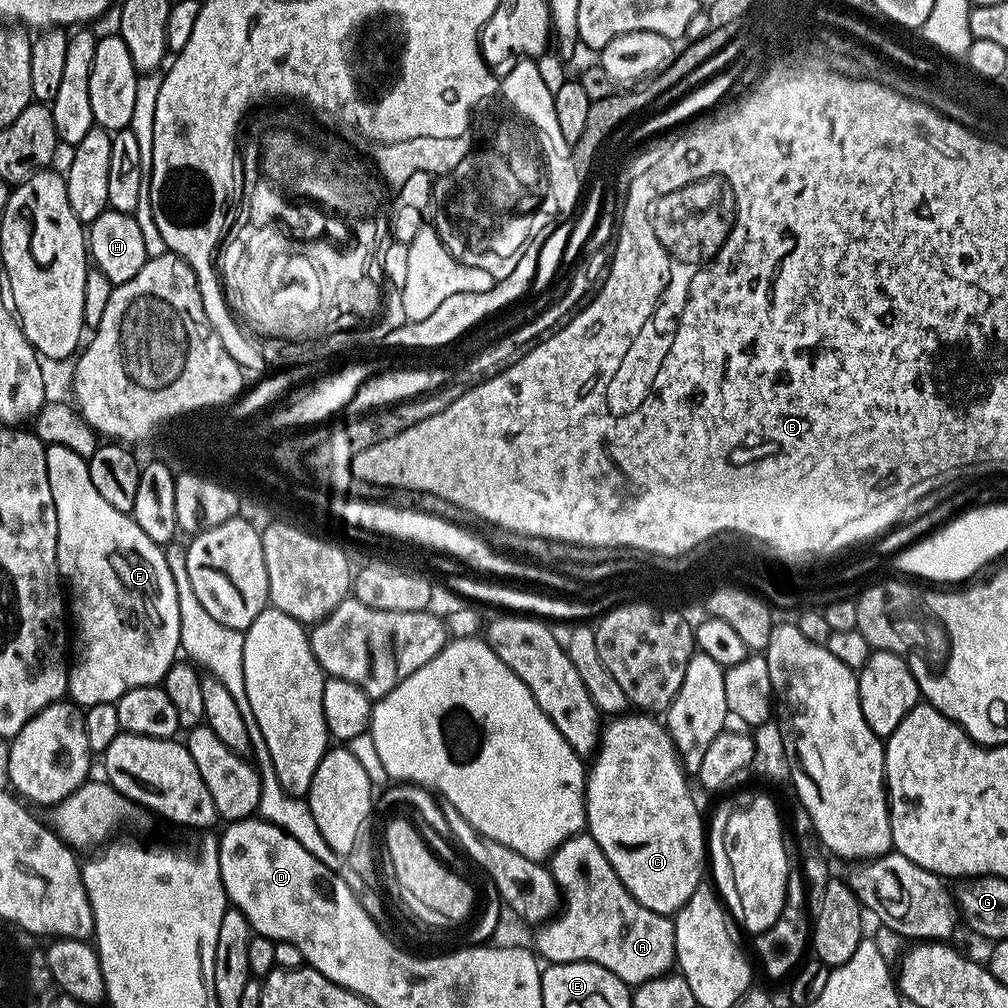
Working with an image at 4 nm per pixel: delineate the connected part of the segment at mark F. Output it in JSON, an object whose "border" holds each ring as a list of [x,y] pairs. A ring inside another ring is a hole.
{"border":[[[50,444],[45,447],[46,454],[46,474],[50,478],[50,494],[54,498],[54,510],[58,514],[58,570],[60,579],[66,585],[66,596],[70,601],[70,628],[74,633],[74,659],[71,661],[68,670],[68,696],[71,703],[87,710],[90,706],[99,704],[115,704],[122,694],[130,690],[138,690],[138,686],[150,686],[151,684],[163,685],[166,674],[172,669],[172,665],[177,663],[178,653],[181,651],[179,640],[179,612],[178,612],[178,591],[175,589],[174,575],[166,566],[164,549],[159,544],[155,544],[134,522],[134,518],[122,510],[114,510],[102,494],[94,487],[94,481],[90,479],[87,459],[79,457],[78,454],[70,450],[67,446]]]}

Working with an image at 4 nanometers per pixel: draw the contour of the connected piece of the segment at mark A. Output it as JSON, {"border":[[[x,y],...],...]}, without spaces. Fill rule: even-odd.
{"border":[[[581,834],[562,842],[550,857],[550,867],[560,888],[562,907],[534,932],[535,951],[549,965],[597,963],[629,986],[645,984],[673,971],[676,963],[673,917],[646,910],[622,886],[622,878],[614,874],[610,858],[602,854],[602,846],[592,836]]]}

